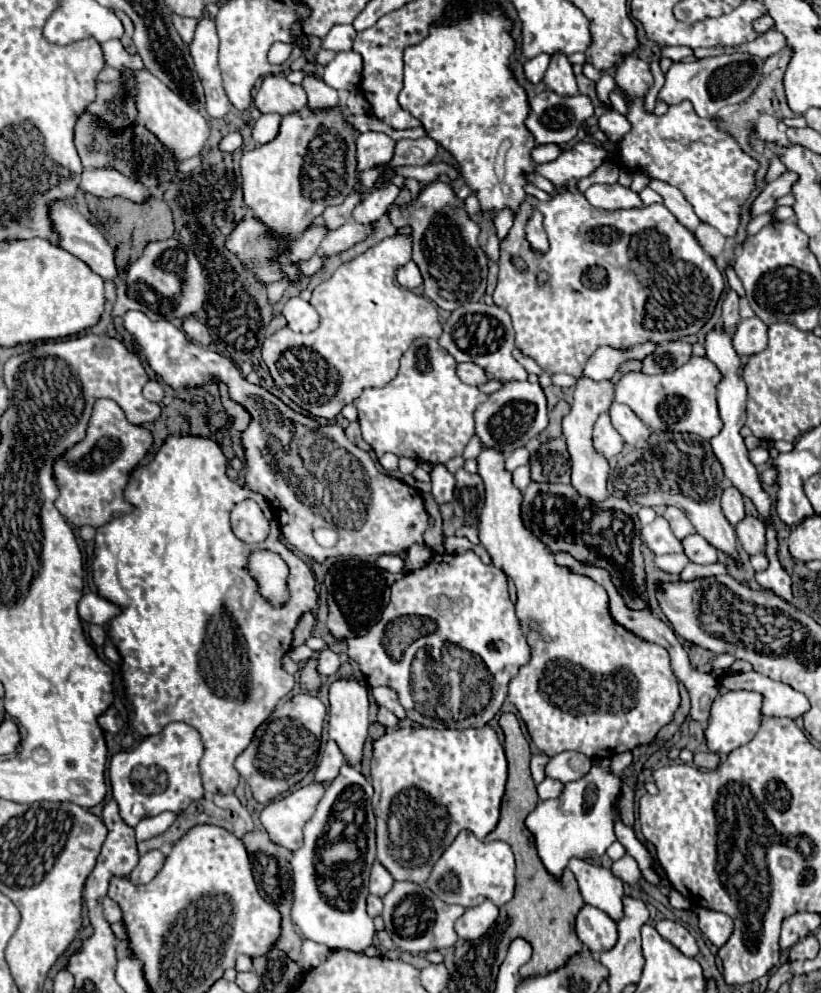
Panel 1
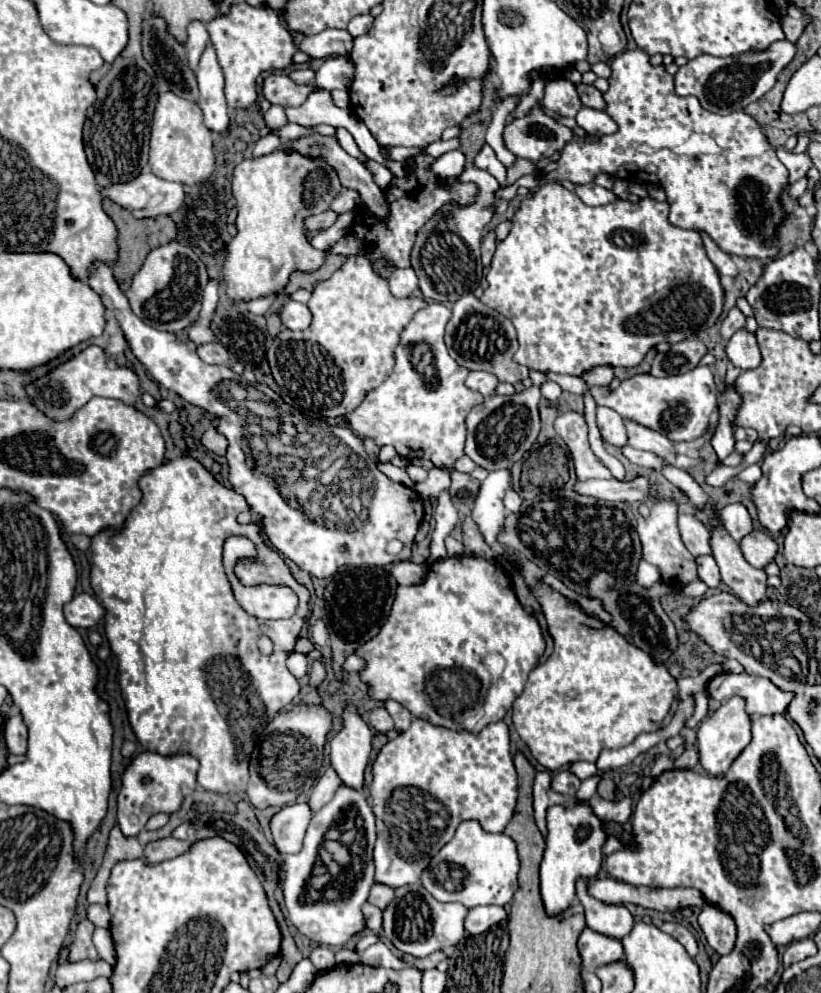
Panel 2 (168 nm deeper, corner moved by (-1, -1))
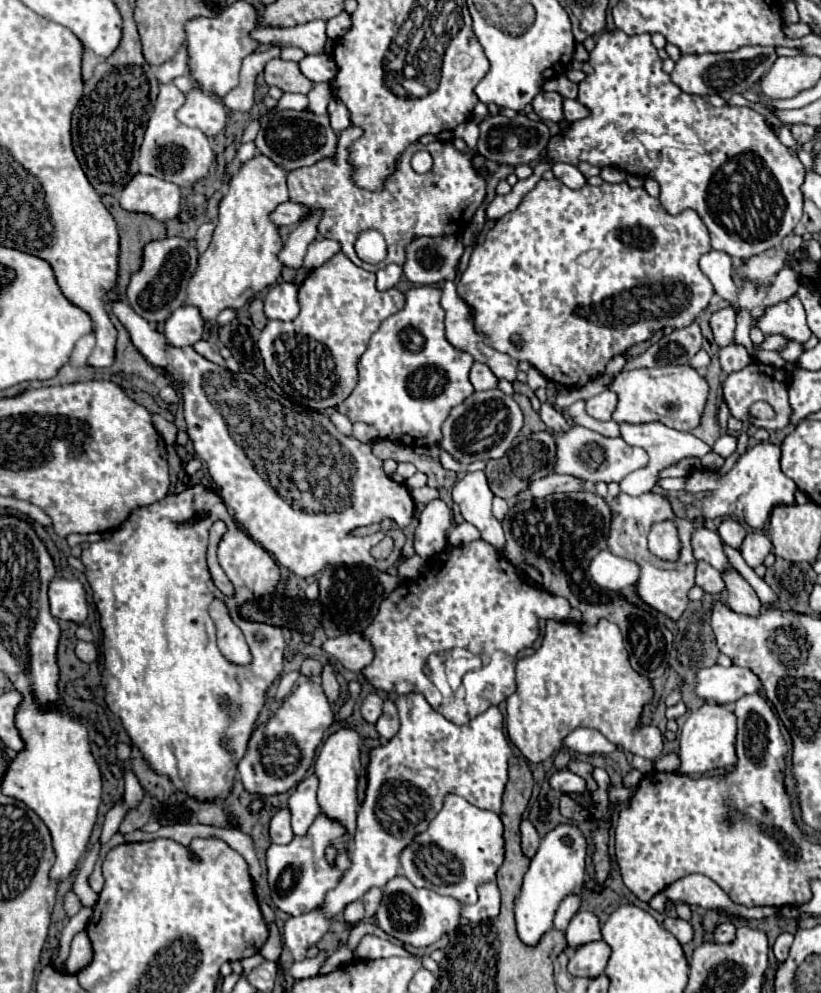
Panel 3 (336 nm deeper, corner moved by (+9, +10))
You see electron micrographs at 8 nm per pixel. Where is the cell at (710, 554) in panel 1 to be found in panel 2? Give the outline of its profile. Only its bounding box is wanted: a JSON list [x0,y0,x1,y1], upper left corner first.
[696,555,720,589]

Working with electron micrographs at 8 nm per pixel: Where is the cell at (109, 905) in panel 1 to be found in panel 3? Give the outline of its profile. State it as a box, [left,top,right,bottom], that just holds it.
[64,892,82,916]

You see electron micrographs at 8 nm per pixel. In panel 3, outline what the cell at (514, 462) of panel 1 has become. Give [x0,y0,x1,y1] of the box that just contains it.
[452,470,506,556]

